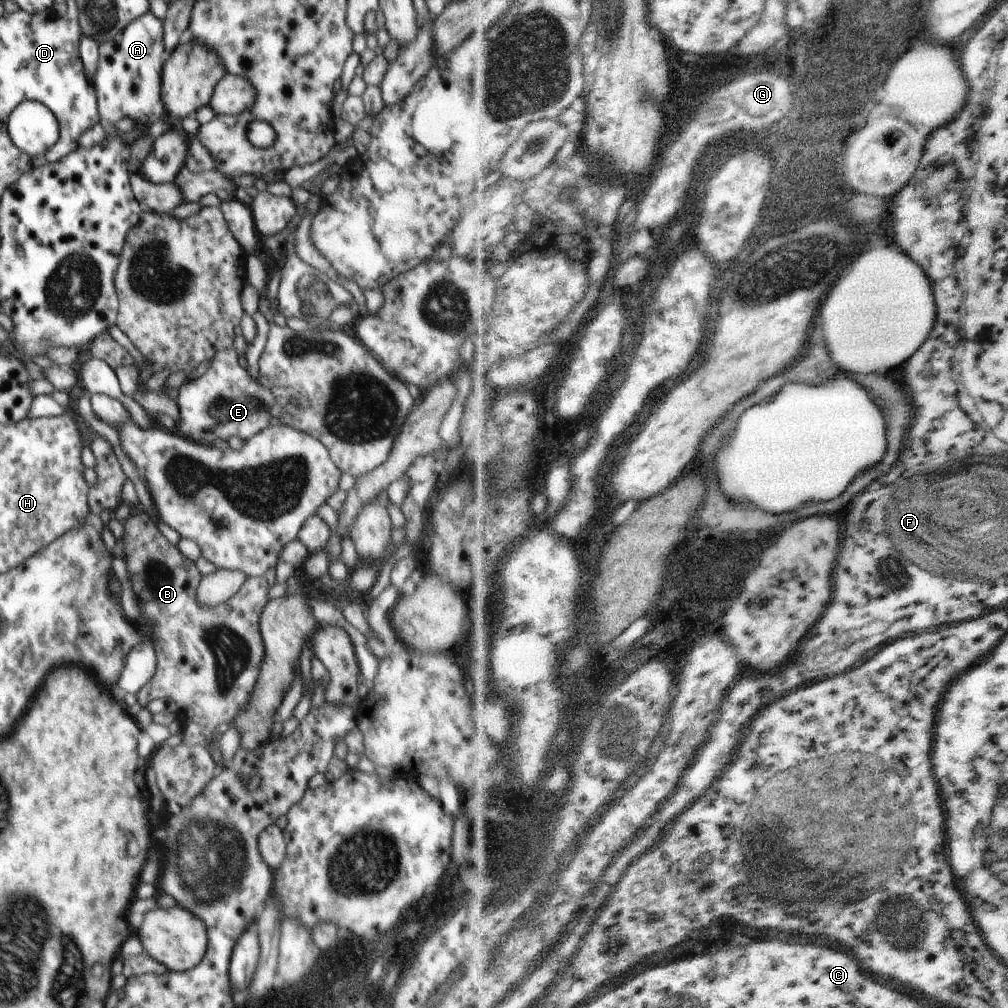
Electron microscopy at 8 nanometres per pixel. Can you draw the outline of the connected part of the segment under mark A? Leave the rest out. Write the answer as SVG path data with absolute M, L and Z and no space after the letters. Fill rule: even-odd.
M152 12L142 14L119 32L112 40L100 45L100 58L92 83L98 96L100 124L114 125L129 118L137 128L140 123L150 128L153 122L169 117L166 104L162 102L162 68L170 53L164 46L163 21Z

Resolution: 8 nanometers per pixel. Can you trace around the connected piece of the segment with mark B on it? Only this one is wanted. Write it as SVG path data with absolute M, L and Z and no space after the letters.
M148 513L126 515L122 521L124 536L121 540L124 542L126 552L124 556L126 568L130 574L134 594L142 607L142 614L148 622L147 625L152 628L151 643L157 658L156 672L148 684L137 692L137 701L142 707L146 707L156 698L171 698L184 716L184 728L181 733L183 743L204 746L206 750L210 750L212 756L219 758L214 731L222 722L233 724L234 718L238 718L242 708L249 703L264 660L265 648L260 632L260 614L264 606L272 600L268 595L270 588L268 581L265 576L247 577L240 592L228 602L216 608L200 606L196 600L199 585L196 563L186 558L186 568L182 568L184 556L177 545L166 540Z

